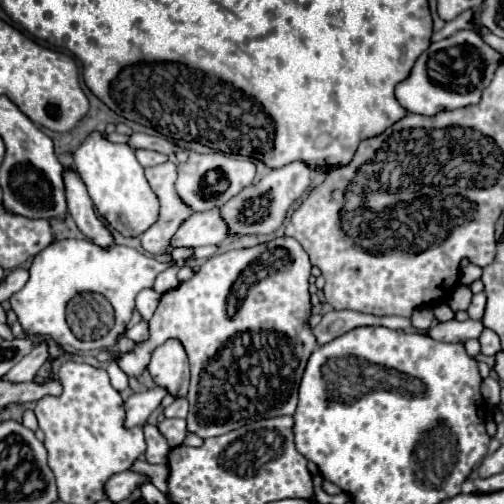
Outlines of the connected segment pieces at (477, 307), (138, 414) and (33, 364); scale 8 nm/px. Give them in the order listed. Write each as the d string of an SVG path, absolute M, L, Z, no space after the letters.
M483 292L473 296L473 302L471 302L471 306L469 306L467 312L469 312L469 316L473 320L481 320L483 318L483 312L485 312L485 294Z
M161 386L149 388L149 390L139 392L139 394L131 394L127 398L127 402L125 402L125 408L127 408L125 424L127 426L143 426L147 422L149 414L161 406L161 400L167 394L169 392L165 388L161 388Z
M35 342L33 350L21 362L17 362L5 378L9 378L9 382L31 382L47 358L49 358L47 342Z

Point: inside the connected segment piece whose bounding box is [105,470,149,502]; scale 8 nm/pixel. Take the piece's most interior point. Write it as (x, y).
(121, 486)

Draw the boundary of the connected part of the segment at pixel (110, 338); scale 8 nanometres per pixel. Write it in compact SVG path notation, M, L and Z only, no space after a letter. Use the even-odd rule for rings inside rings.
M65 238L65 240L57 240L57 242L49 244L41 254L35 256L35 260L33 260L33 264L29 268L29 272L31 272L29 282L19 292L15 292L9 298L9 302L11 302L11 308L15 310L15 314L19 316L19 322L21 322L25 332L51 336L63 348L71 346L73 350L105 350L105 348L111 348L123 336L123 332L127 328L127 322L131 320L131 314L135 310L135 296L143 288L153 288L153 278L165 268L167 268L167 264L163 264L163 262L151 258L151 256L145 256L145 254L133 250L133 248L127 248L127 246L113 246L113 250L97 250L97 246L93 246L93 242L89 242L89 240ZM79 292L103 294L113 304L113 308L115 308L115 326L105 338L95 340L95 342L81 342L69 330L69 326L65 322L65 308L67 308L67 302Z

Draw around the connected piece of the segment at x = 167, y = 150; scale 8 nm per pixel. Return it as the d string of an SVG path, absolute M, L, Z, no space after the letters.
M133 134L129 140L131 148L147 148L147 150L157 150L167 156L173 156L177 150L183 150L181 146L161 138L161 136L149 136L149 134Z

